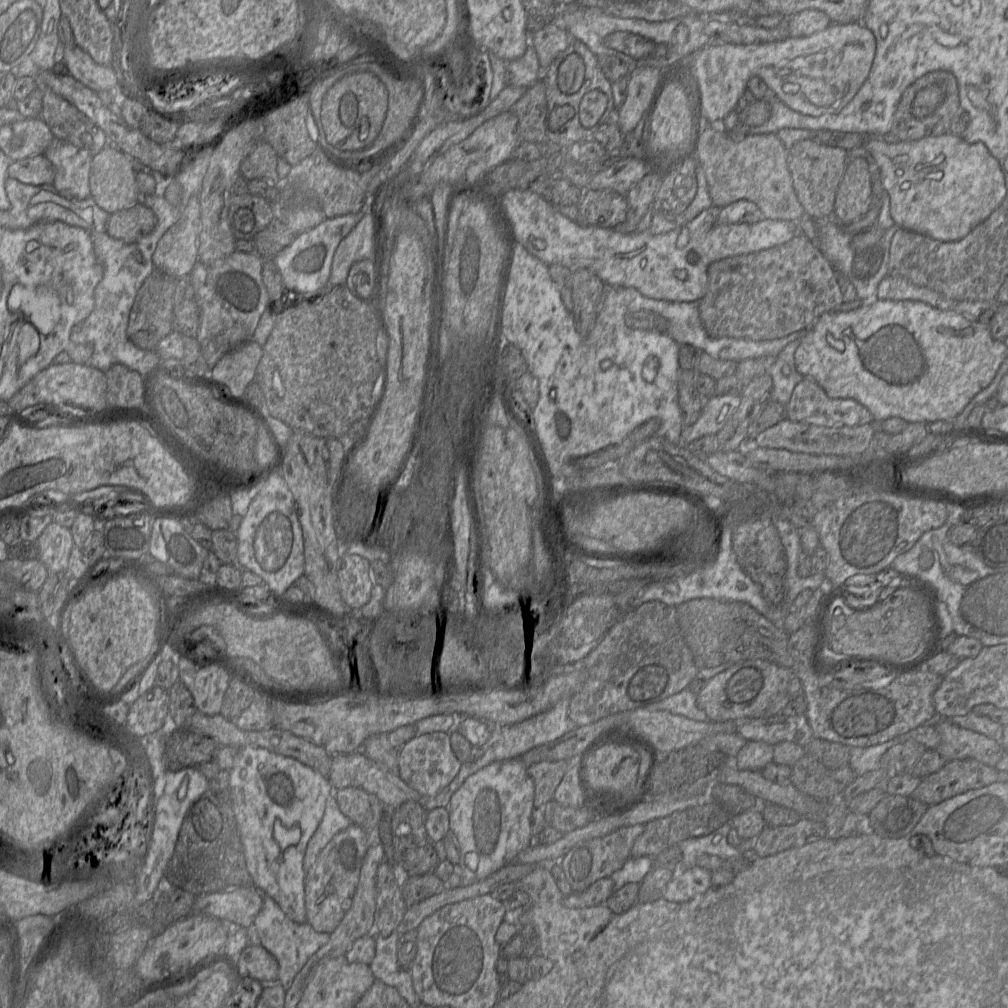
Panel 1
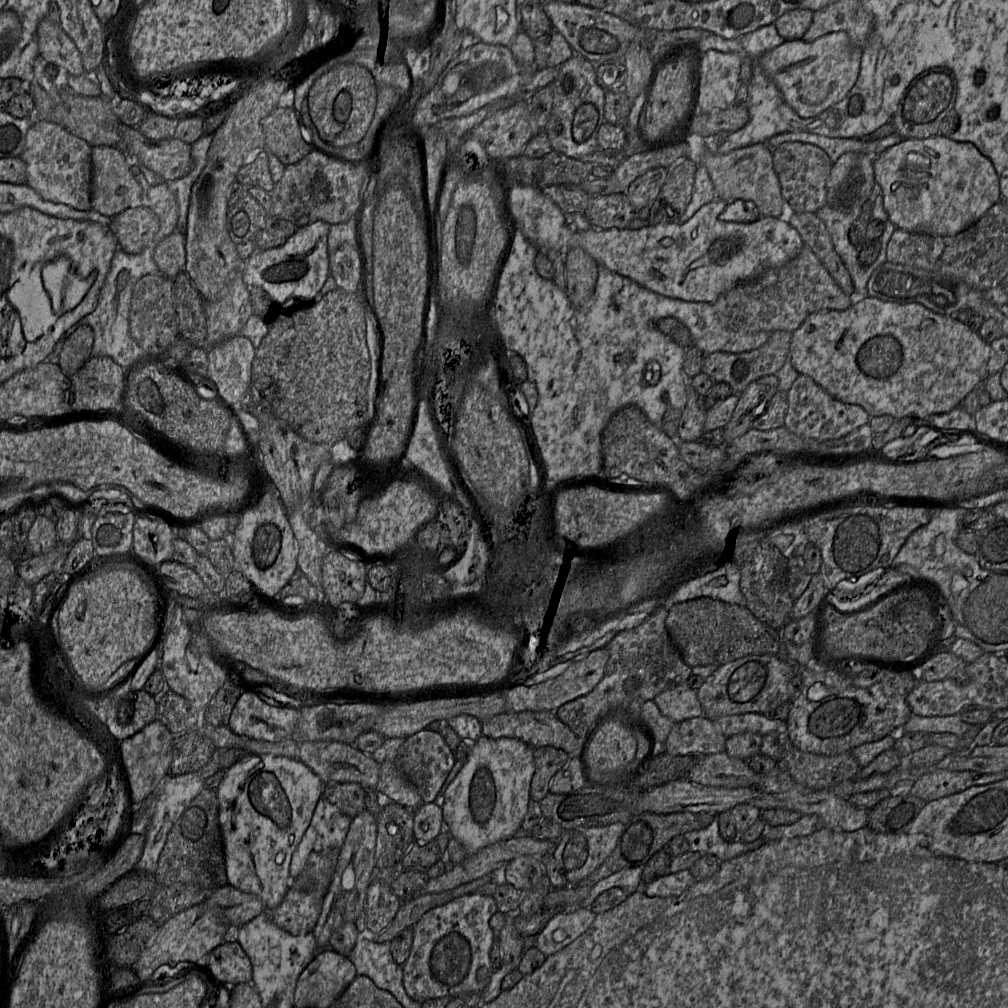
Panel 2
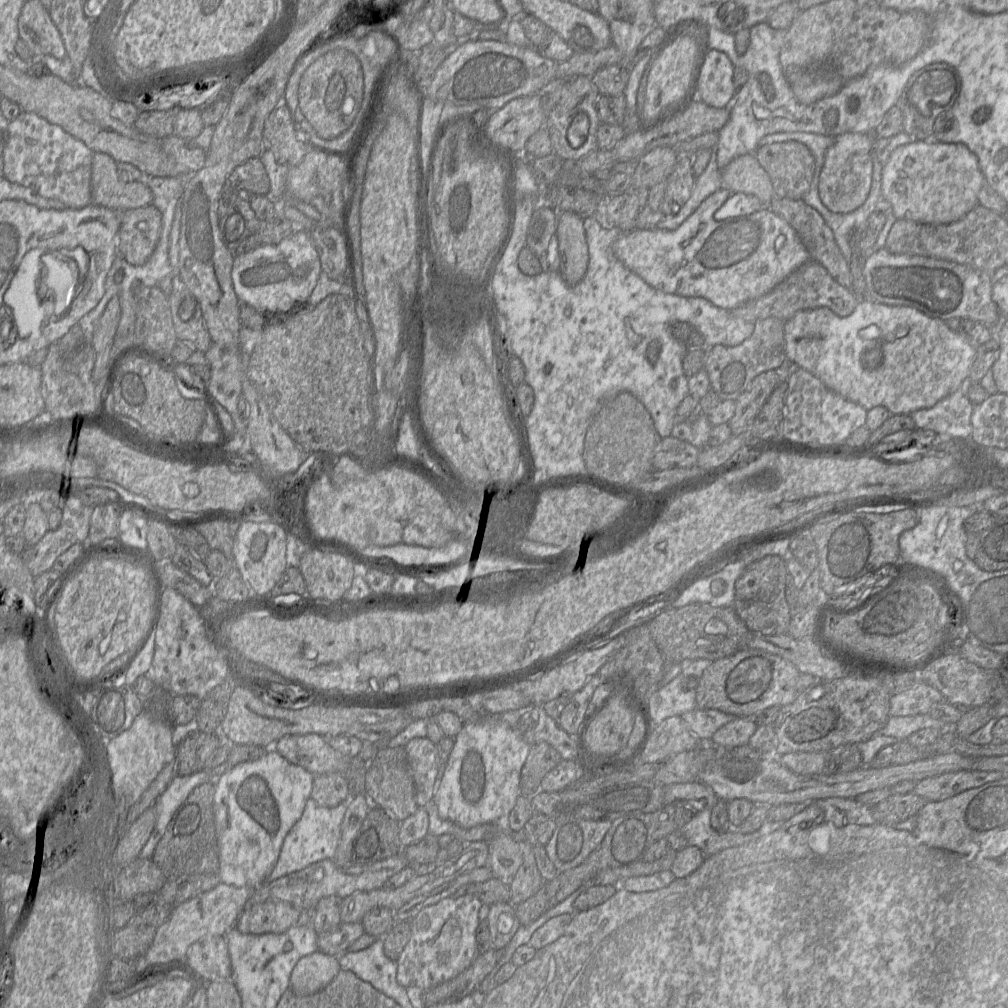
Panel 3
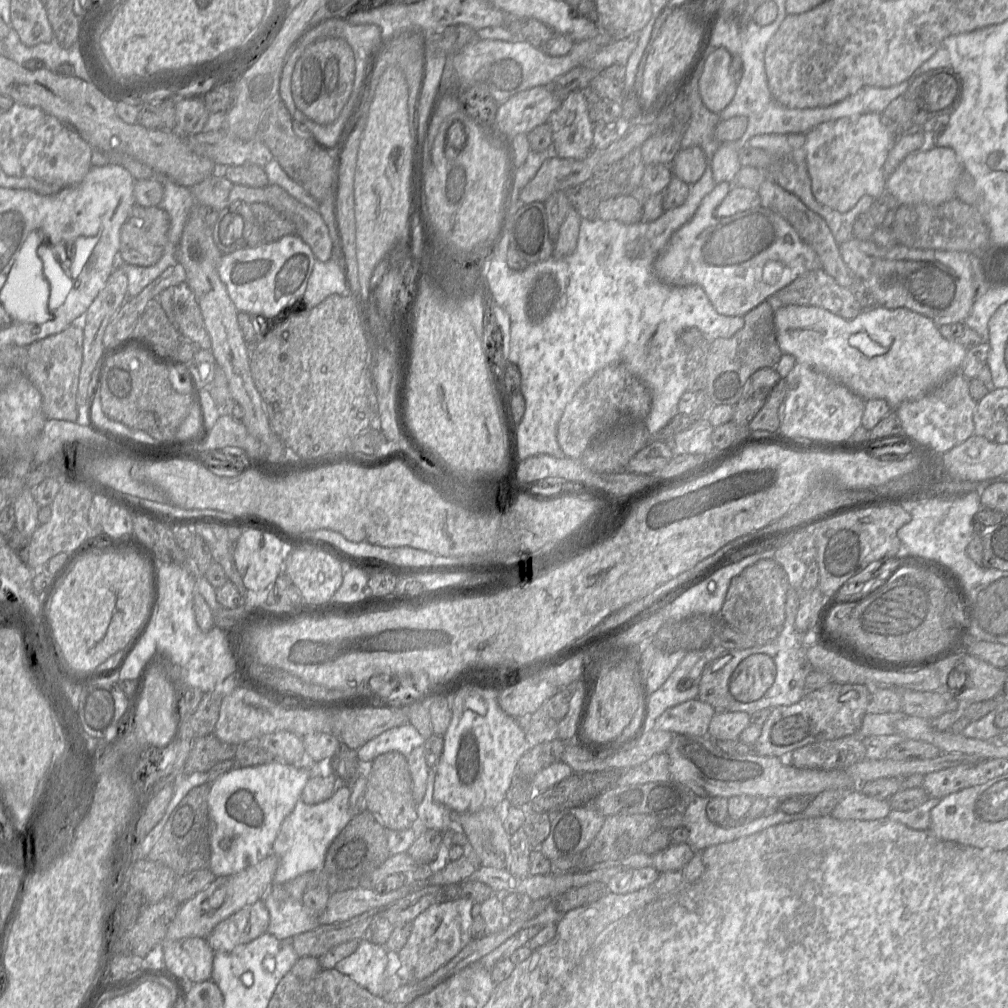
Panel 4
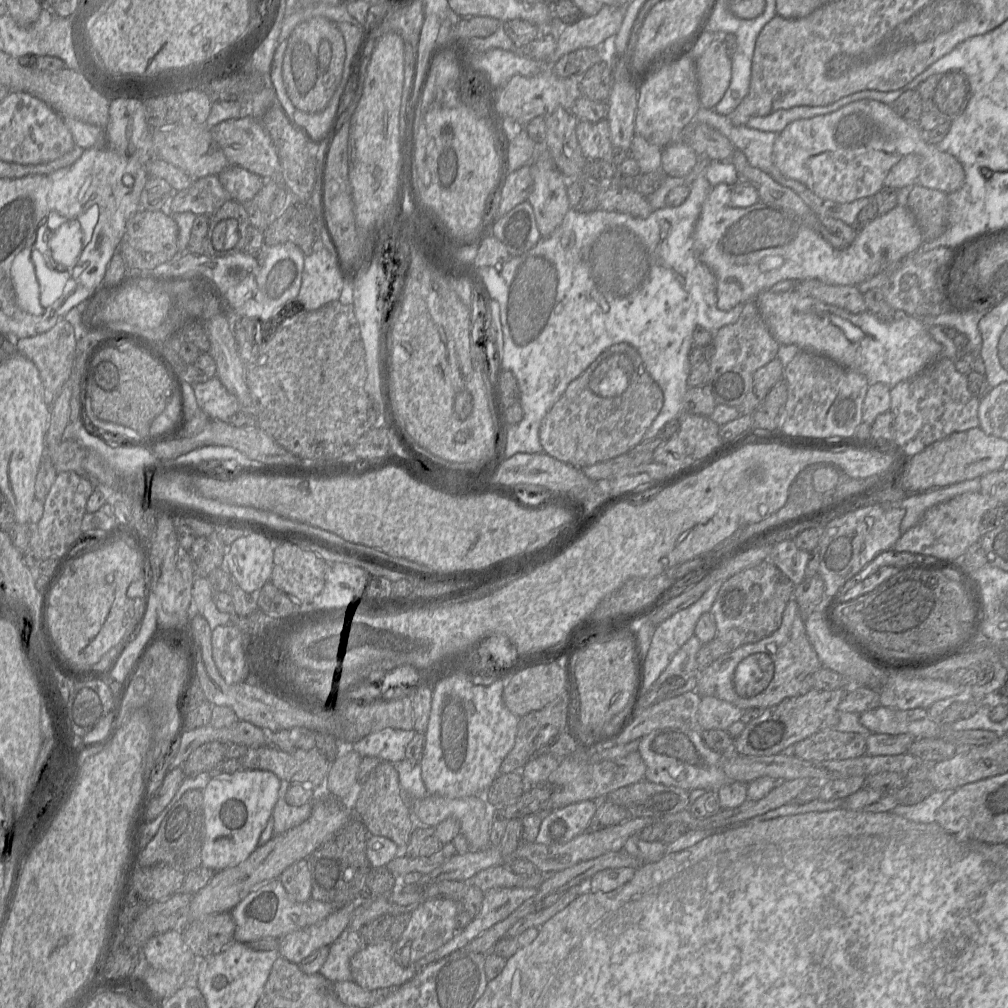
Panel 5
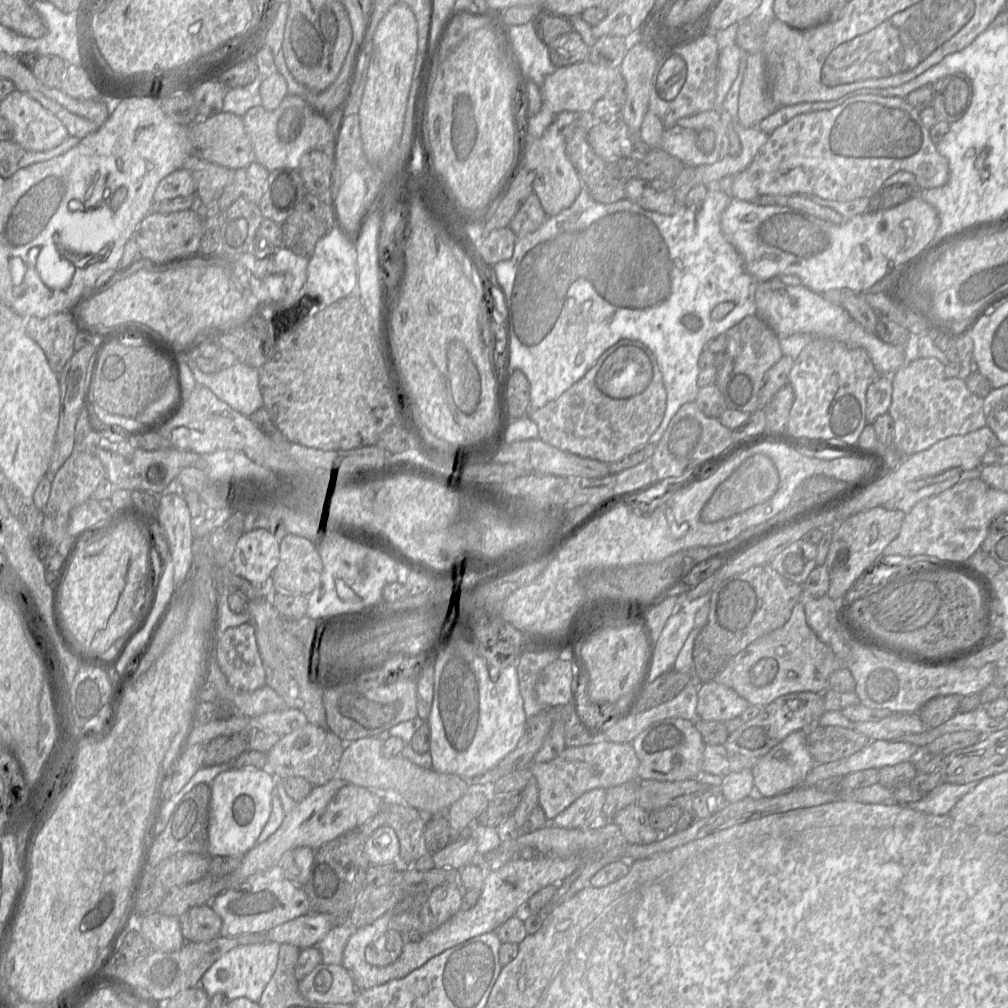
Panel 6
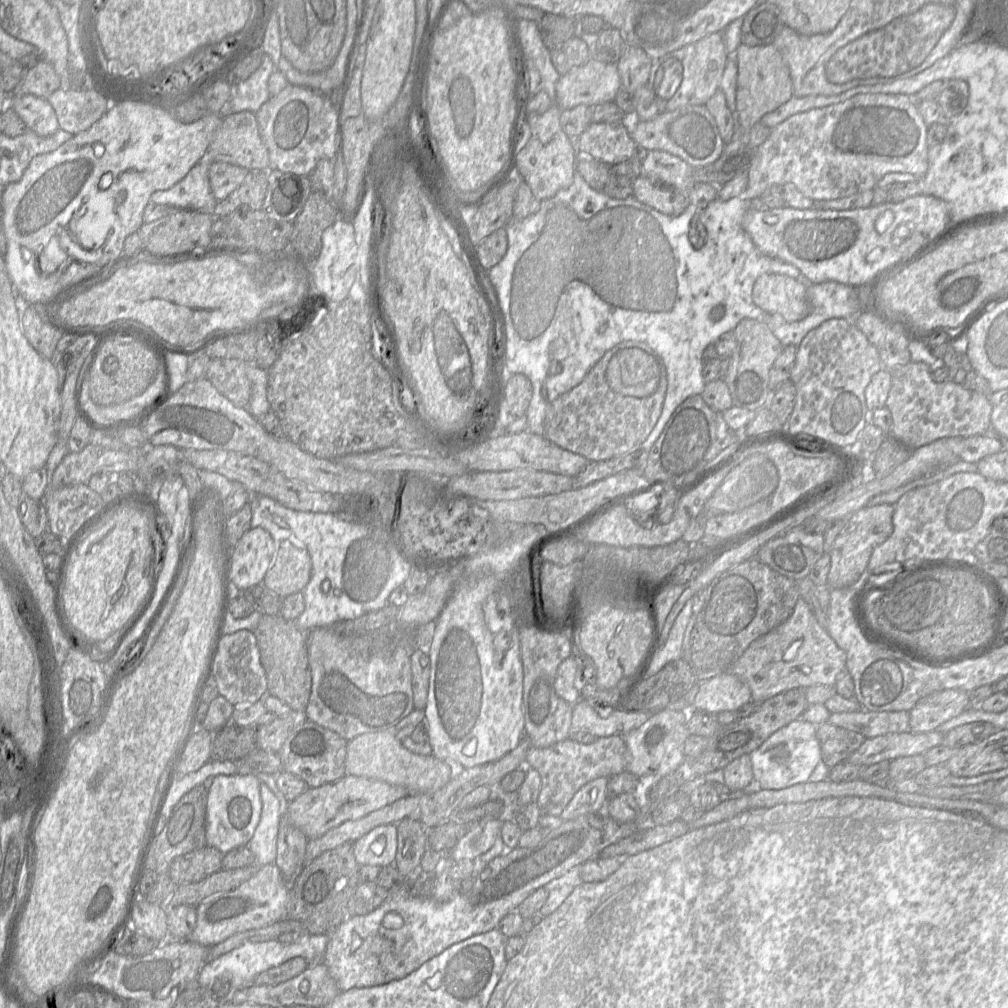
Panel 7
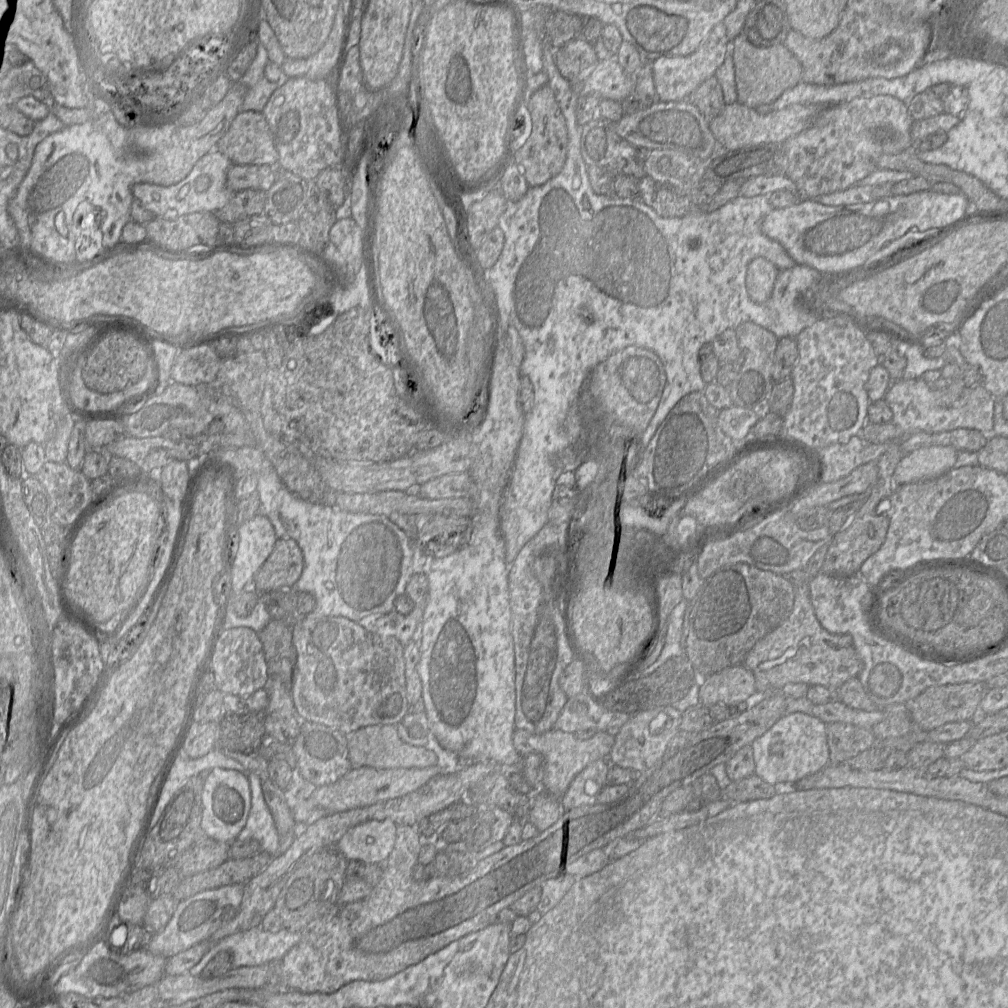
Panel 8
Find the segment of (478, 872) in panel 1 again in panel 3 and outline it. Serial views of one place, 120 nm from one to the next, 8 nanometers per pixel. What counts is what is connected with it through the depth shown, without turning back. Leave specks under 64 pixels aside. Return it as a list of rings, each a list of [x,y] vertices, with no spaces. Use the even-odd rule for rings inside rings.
[[[464,723],[454,738],[454,746],[446,763],[441,785],[435,793],[439,816],[463,828],[504,822],[520,796],[520,774],[529,754],[530,745],[508,725]]]

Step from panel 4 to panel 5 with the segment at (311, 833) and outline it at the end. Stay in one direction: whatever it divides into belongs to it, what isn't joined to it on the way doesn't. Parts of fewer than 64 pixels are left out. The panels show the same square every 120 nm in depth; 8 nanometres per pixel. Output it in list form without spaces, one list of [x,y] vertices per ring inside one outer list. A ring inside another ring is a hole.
[[[281,781],[278,800],[273,809],[274,835],[280,835],[307,820],[312,811],[312,803],[300,807],[289,805],[285,801],[286,790],[290,783]]]

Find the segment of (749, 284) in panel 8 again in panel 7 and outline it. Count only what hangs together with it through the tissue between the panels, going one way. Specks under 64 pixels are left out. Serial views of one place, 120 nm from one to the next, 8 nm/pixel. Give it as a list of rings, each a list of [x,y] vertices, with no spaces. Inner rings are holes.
[[[764,273],[756,279],[752,299],[762,310],[780,314],[788,322],[805,318],[811,310],[807,283],[777,273]]]

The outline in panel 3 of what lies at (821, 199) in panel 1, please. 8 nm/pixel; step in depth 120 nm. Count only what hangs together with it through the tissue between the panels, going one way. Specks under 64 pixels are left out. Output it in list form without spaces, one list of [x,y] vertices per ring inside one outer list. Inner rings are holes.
[[[790,140],[759,146],[755,156],[769,174],[775,195],[802,199],[810,188],[815,159],[803,143]]]

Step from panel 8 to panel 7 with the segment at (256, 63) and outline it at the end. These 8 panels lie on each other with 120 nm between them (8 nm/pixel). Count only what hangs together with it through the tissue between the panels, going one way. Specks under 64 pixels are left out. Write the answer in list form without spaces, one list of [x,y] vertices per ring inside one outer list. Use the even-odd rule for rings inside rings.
[[[263,52],[259,68],[246,80],[233,87],[233,94],[226,103],[223,116],[249,111],[256,113],[270,99],[268,80],[275,68],[270,56]]]

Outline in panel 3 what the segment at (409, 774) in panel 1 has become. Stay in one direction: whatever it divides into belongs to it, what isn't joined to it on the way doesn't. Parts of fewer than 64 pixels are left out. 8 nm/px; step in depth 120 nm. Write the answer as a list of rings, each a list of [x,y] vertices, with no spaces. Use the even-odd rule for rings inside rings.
[[[417,737],[411,739],[404,749],[415,785],[415,800],[419,807],[423,807],[434,796],[433,788],[440,765],[437,746],[427,737]]]

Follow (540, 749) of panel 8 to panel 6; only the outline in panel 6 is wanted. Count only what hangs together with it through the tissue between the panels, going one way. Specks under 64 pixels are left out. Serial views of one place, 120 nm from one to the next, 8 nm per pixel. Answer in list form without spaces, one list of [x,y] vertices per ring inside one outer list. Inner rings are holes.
[[[596,740],[589,745],[566,747],[553,760],[528,765],[538,785],[538,803],[548,821],[574,800],[595,788],[612,788],[637,779],[638,758],[630,743]]]

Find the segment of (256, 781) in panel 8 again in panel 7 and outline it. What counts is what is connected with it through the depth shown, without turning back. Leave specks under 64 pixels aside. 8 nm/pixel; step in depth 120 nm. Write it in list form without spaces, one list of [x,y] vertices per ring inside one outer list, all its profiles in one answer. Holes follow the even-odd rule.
[[[260,782],[260,796],[262,801],[262,812],[260,821],[255,829],[253,837],[246,845],[255,855],[259,866],[275,863],[277,835],[281,820],[281,803],[273,791],[264,783]]]

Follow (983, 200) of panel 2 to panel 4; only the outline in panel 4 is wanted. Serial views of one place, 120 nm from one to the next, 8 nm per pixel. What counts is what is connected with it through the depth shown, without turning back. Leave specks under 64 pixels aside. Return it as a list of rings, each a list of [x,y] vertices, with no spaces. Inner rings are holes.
[[[934,147],[909,154],[886,179],[886,190],[900,204],[926,203],[938,205],[955,198],[958,180],[964,171],[955,151],[947,147]]]

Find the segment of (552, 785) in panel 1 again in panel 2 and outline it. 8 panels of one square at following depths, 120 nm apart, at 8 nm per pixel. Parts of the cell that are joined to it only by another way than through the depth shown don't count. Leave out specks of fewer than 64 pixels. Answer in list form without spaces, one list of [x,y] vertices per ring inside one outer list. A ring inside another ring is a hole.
[[[542,746],[533,750],[535,770],[530,785],[530,798],[541,801],[549,793],[549,785],[554,775],[568,762],[570,755],[552,746]]]

